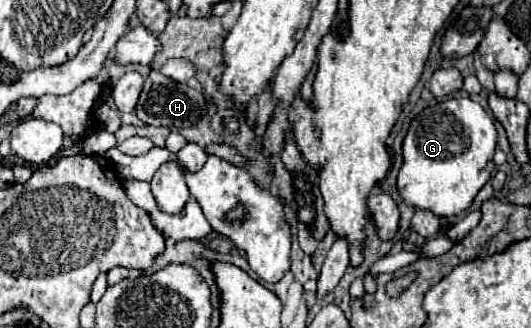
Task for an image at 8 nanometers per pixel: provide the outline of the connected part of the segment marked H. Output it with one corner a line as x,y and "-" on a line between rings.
152,70
144,82
144,90
136,106
136,116
146,126
166,126
166,128
176,128
176,130
190,128
208,116
206,96
202,94
202,90
194,90
188,84
174,82
166,78
164,74
160,74
158,70

